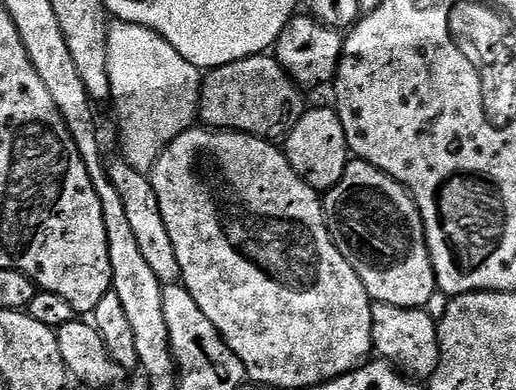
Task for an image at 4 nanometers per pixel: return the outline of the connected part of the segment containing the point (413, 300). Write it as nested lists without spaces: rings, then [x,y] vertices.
[[[351,160],[340,183],[325,190],[322,197],[322,213],[326,217],[332,243],[336,243],[340,255],[348,259],[352,271],[360,275],[360,283],[364,283],[371,302],[388,303],[392,307],[405,309],[425,309],[428,299],[432,299],[432,295],[439,292],[422,216],[416,203],[410,198],[410,192],[396,179],[372,167],[372,163]]]

